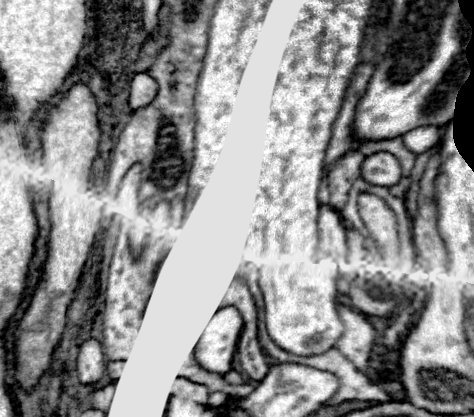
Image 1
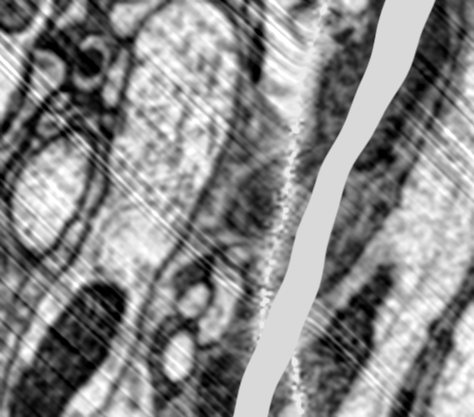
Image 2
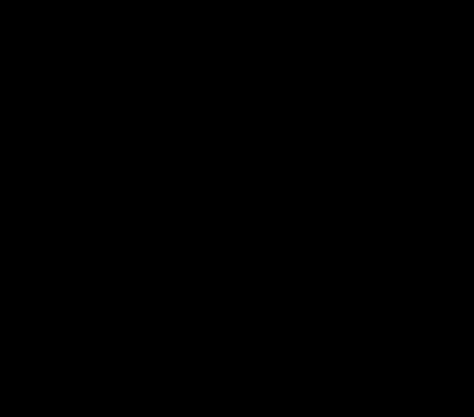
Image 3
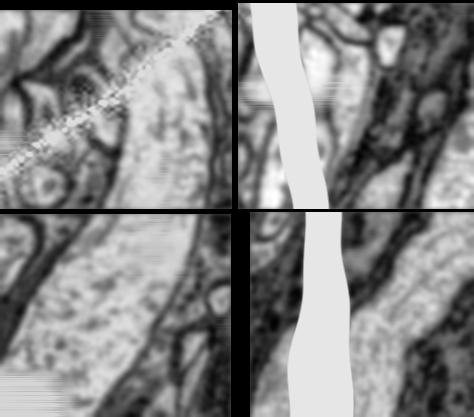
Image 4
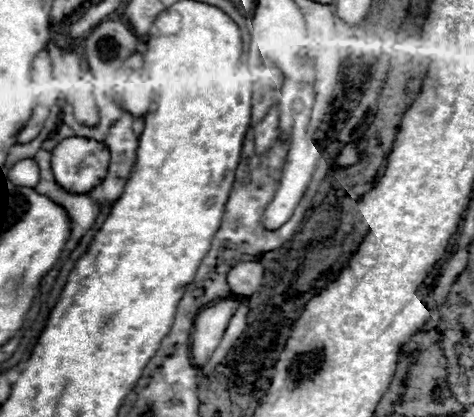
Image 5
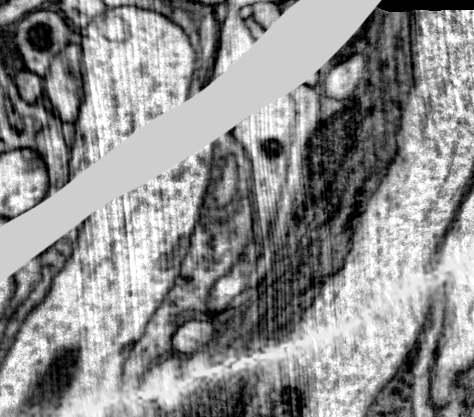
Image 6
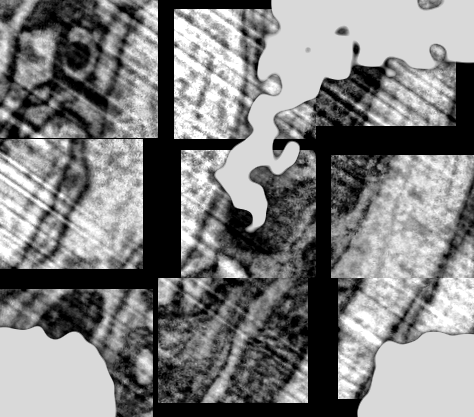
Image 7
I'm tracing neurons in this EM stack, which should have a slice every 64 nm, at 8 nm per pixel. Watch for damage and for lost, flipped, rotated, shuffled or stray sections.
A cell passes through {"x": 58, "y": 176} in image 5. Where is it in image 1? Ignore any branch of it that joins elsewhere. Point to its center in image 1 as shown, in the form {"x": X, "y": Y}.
{"x": 381, "y": 168}

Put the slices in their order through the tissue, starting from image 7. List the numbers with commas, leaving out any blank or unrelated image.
7, 2, 6, 5, 4, 1

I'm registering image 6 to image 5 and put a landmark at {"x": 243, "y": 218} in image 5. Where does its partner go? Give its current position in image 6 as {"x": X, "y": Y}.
{"x": 196, "y": 279}

